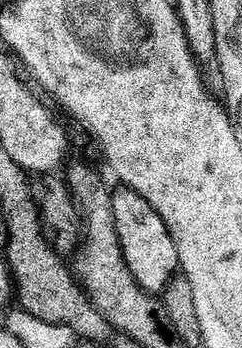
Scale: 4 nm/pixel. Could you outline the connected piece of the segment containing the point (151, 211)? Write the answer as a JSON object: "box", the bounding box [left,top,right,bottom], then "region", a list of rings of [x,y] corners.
{"box":[110,188,180,296],"region":[[[118,188],[118,191],[115,189],[111,193],[110,204],[118,246],[122,249],[132,276],[144,290],[149,290],[155,296],[161,295],[171,278],[180,270],[177,250],[164,220],[156,212],[156,208],[152,208],[152,204],[148,204],[148,200],[140,196],[140,192],[129,188]]]}

